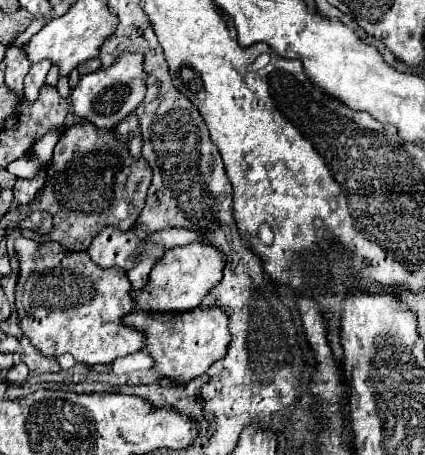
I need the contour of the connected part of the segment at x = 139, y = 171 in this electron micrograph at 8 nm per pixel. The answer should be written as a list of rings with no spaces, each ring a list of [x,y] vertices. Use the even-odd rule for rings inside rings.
[[[81,119],[71,125],[57,143],[47,167],[45,185],[33,203],[39,203],[39,209],[51,213],[51,239],[73,251],[85,251],[105,225],[115,225],[119,229],[133,227],[143,211],[149,185],[149,163],[143,157],[133,159],[129,147],[117,139],[115,129],[97,129],[91,121]]]

